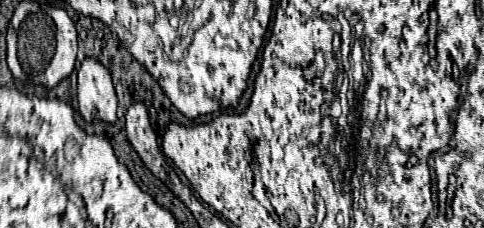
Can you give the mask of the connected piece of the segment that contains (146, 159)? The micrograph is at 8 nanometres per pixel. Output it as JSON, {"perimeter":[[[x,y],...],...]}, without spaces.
{"perimeter":[[[133,103],[125,115],[125,129],[127,129],[127,139],[133,145],[133,149],[139,153],[141,161],[147,165],[151,173],[175,173],[157,143],[157,135],[149,123],[149,113],[143,103]]]}

